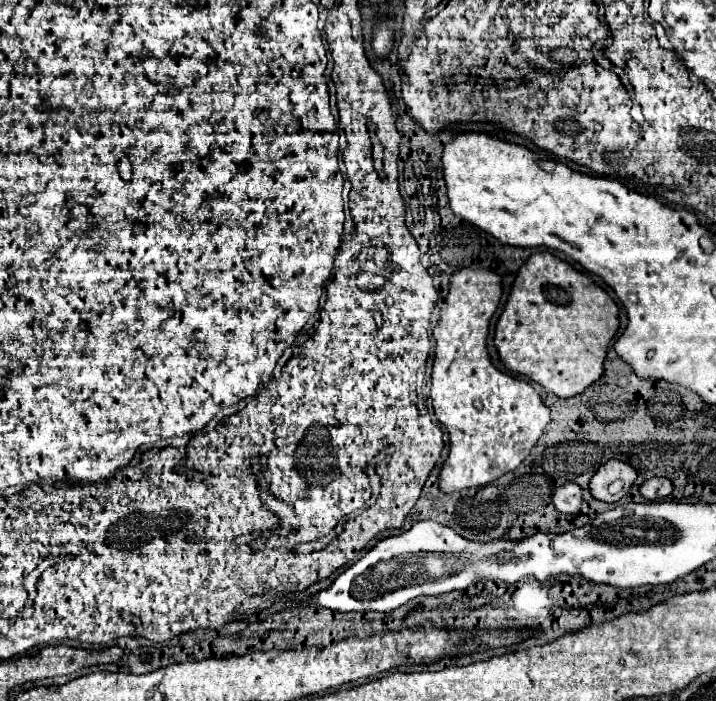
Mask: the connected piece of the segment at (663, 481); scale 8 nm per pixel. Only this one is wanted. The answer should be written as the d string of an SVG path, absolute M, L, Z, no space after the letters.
M650 478L640 486L640 494L648 500L660 500L672 494L672 482L668 478Z

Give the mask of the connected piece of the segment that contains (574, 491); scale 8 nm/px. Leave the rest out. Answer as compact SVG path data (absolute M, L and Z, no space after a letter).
M566 482L566 484L560 484L556 488L556 492L552 496L552 502L554 502L556 510L562 512L562 514L576 514L576 512L580 512L582 502L584 502L582 492L584 490L578 484Z

